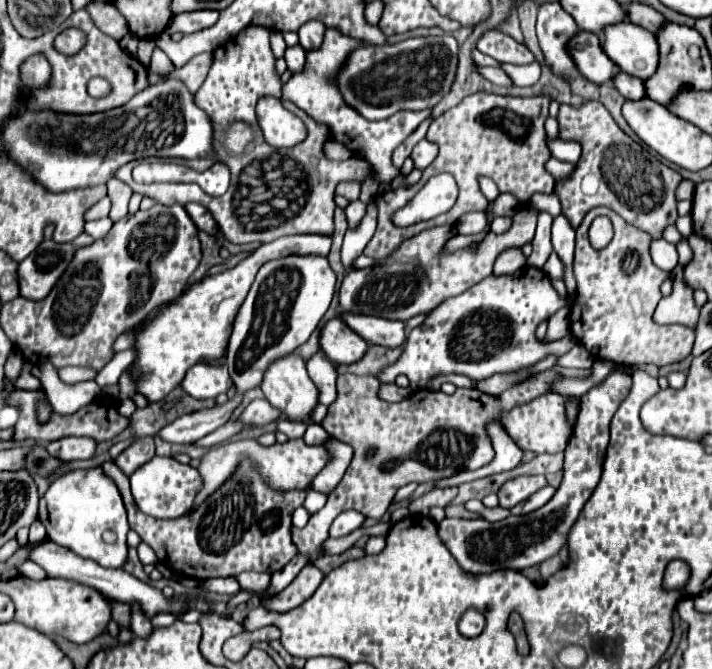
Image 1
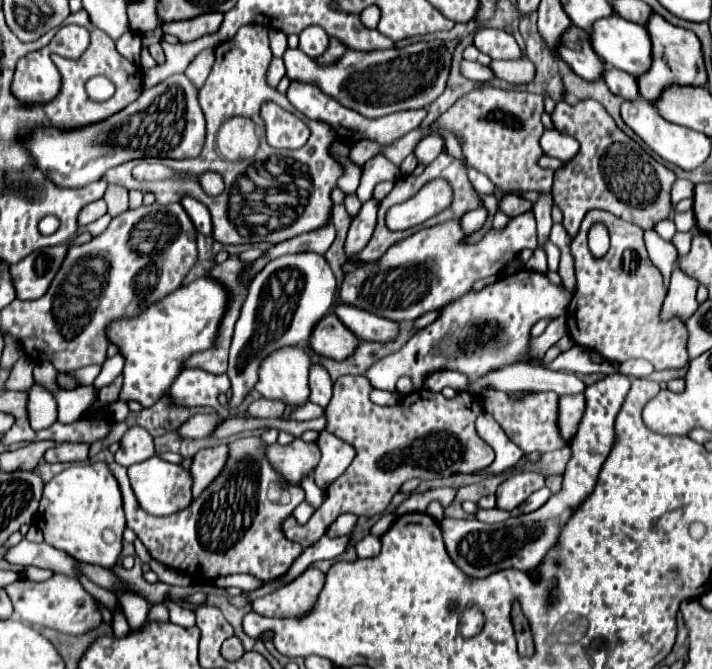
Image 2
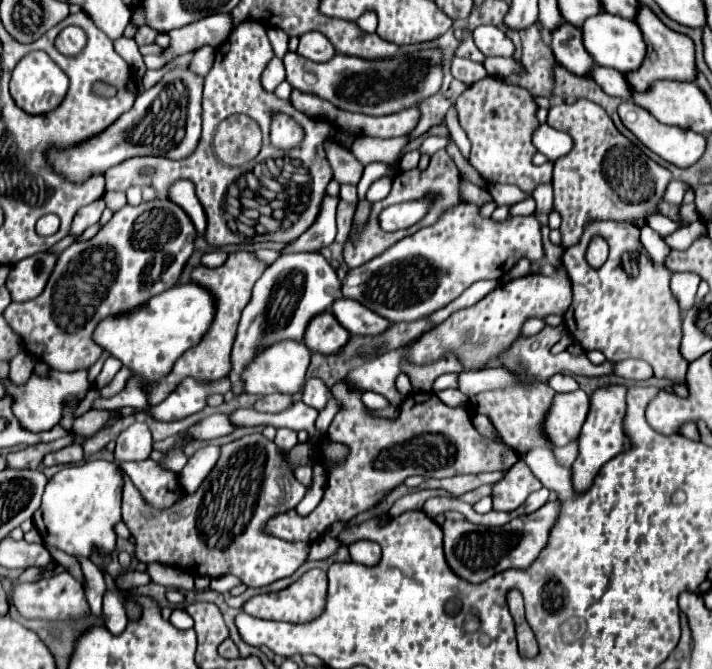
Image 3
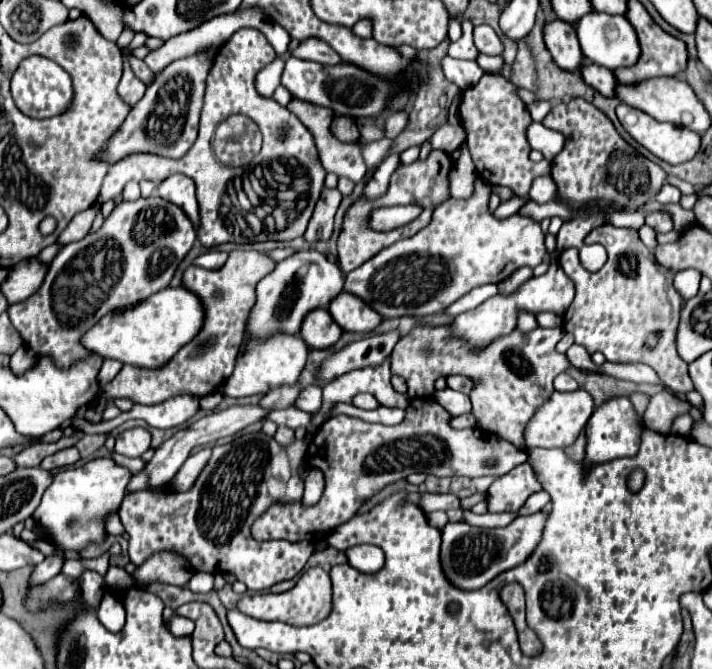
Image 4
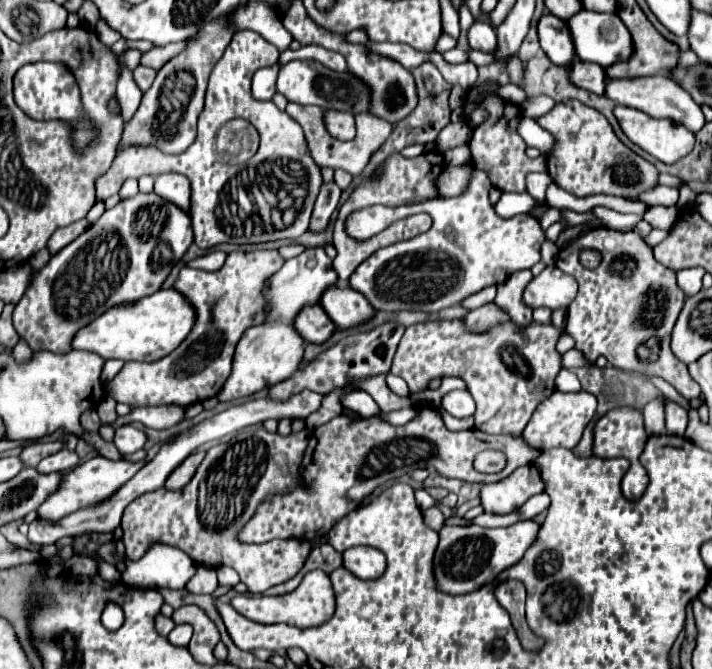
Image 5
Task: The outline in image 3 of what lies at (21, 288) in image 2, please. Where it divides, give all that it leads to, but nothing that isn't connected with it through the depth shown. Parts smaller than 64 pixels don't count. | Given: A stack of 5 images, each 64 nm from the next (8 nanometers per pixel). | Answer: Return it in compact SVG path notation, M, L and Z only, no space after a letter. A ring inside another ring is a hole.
M40 252L40 254L34 254L34 256L28 256L24 260L20 260L18 264L14 264L10 268L10 276L6 280L6 288L12 296L14 302L26 302L26 300L32 300L36 298L50 274L52 274L52 268L56 264L56 254L48 254L48 252Z

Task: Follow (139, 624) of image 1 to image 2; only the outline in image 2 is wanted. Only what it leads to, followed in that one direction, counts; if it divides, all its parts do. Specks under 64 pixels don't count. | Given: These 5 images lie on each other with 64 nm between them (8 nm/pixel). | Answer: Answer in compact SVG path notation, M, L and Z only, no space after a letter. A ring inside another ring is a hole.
M123 591L115 593L129 626L133 629L142 627L148 617L149 603L142 596Z

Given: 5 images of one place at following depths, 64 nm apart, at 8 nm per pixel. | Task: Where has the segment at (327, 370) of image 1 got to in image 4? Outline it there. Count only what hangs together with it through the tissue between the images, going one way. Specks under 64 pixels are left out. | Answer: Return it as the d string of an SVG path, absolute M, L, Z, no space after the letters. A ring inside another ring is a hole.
M306 386L294 402L294 408L308 412L308 414L318 412L320 406L322 406L322 388L318 386Z

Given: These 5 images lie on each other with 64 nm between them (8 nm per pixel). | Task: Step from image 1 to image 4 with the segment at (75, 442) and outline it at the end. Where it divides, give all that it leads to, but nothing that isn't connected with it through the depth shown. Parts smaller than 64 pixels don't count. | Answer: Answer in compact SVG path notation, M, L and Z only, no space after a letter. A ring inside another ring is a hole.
M72 446L72 448L60 450L60 452L44 458L40 466L42 466L44 470L54 470L54 468L62 468L62 466L72 466L72 464L76 464L78 460L80 460L80 454L78 454L78 450Z

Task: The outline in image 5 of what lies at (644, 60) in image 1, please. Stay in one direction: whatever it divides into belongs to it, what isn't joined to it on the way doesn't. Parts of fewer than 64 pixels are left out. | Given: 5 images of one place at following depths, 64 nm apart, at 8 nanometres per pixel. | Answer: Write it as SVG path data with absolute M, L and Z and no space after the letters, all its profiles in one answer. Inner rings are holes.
M580 10L574 16L570 16L566 20L574 48L576 48L576 56L584 62L594 62L600 64L602 68L612 66L614 62L620 60L628 60L632 54L632 38L628 28L620 22L620 18L616 14L600 14L600 12L588 12L588 10Z

